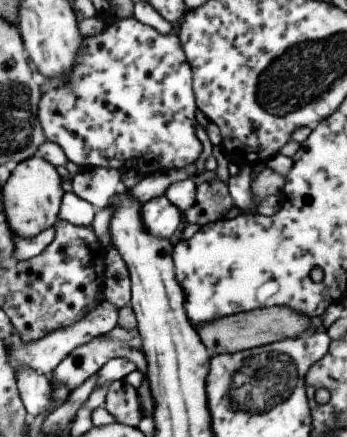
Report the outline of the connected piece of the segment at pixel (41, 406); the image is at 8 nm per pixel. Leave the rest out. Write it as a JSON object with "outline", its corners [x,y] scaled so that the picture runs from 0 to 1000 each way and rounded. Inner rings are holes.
{"outline":[[[92,844],[46,847],[49,890],[86,957],[133,943],[150,929],[144,913],[147,872]]]}

